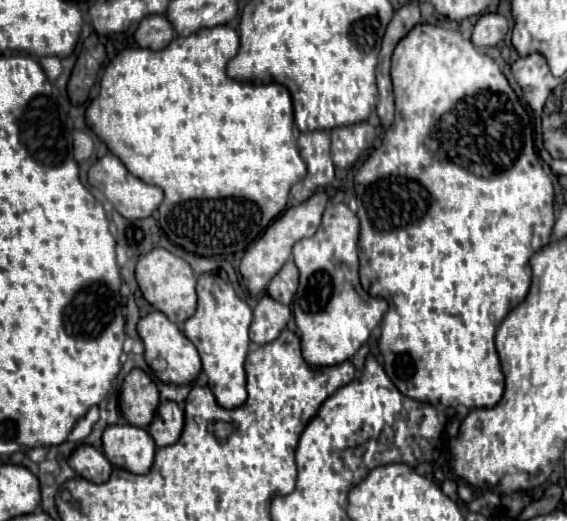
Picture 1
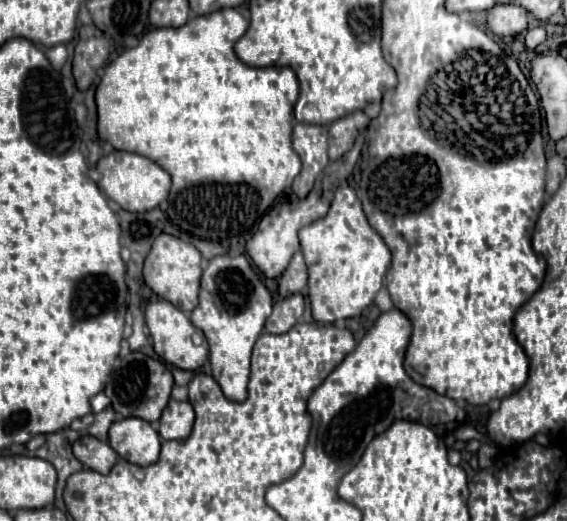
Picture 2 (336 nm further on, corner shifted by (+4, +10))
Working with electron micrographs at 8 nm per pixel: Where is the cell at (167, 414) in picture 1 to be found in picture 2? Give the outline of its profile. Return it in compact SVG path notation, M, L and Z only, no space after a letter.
M170 399L160 417L158 433L162 439L186 439L194 425L194 409L188 401Z

